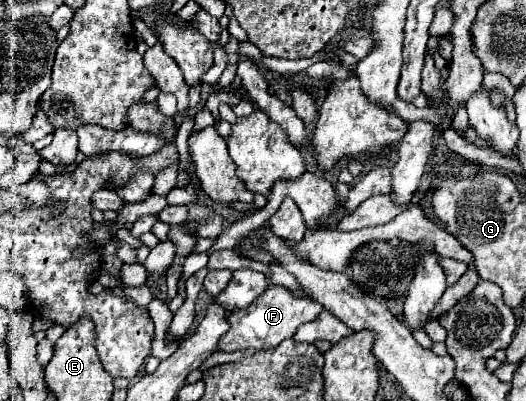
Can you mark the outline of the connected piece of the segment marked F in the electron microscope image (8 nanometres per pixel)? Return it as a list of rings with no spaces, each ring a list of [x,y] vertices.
[[[270,286],[266,294],[262,294],[254,304],[243,310],[234,311],[234,314],[228,318],[230,330],[220,338],[220,350],[222,352],[236,352],[244,348],[256,348],[264,350],[266,346],[276,346],[286,338],[292,338],[296,328],[304,322],[314,320],[322,312],[322,304],[292,294],[284,286]]]

